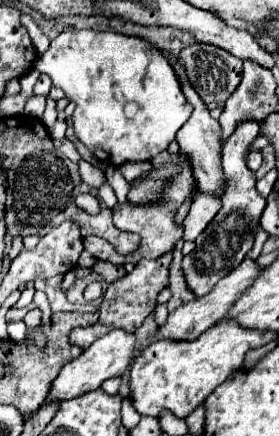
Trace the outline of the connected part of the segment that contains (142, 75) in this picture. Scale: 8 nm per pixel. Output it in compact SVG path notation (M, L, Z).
M67 29L39 55L35 69L47 73L53 85L75 101L73 127L77 139L99 161L109 165L151 161L167 149L193 111L171 63L159 49L139 37L113 31Z

